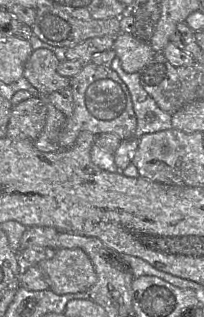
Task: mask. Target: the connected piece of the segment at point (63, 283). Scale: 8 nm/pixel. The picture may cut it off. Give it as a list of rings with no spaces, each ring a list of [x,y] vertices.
[[[80,248],[59,249],[51,259],[37,265],[55,294],[88,292],[97,281],[89,256]]]

